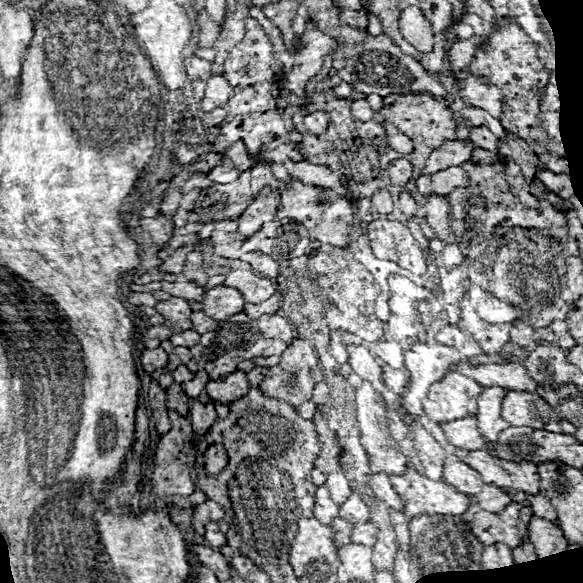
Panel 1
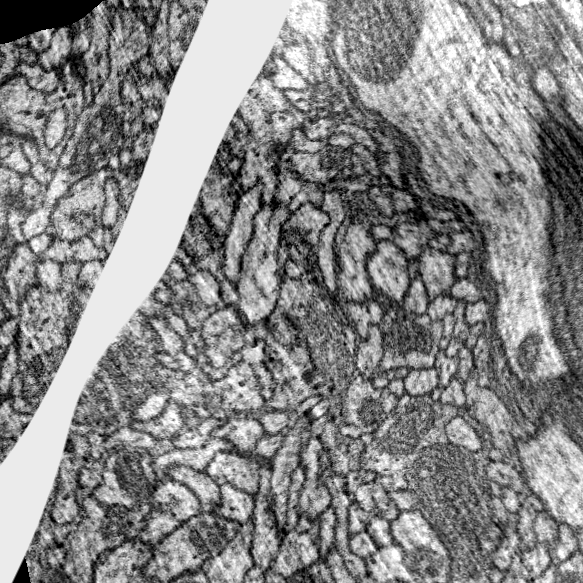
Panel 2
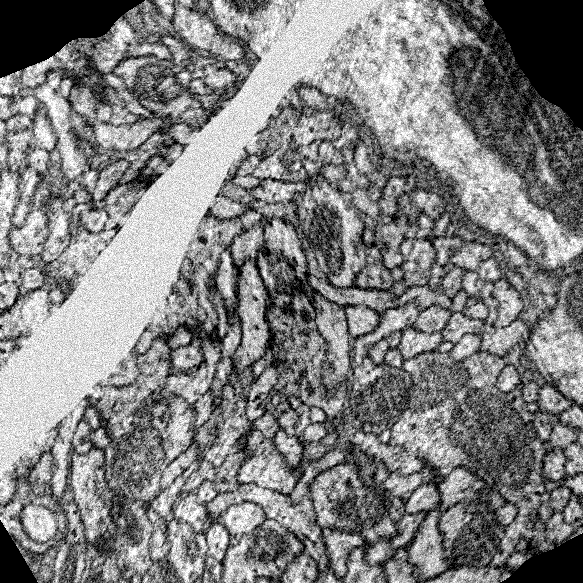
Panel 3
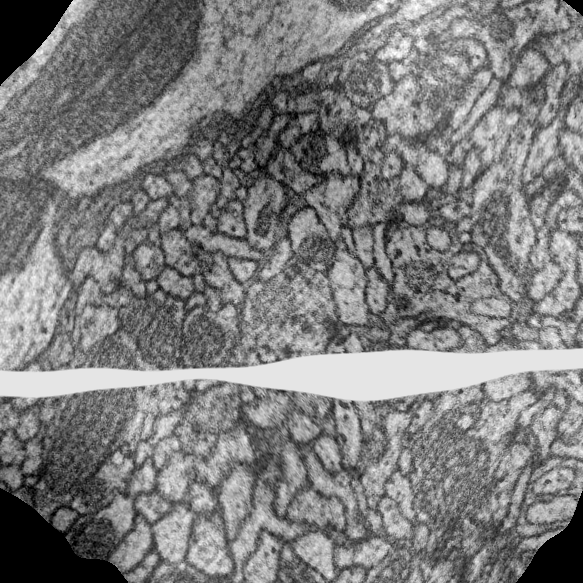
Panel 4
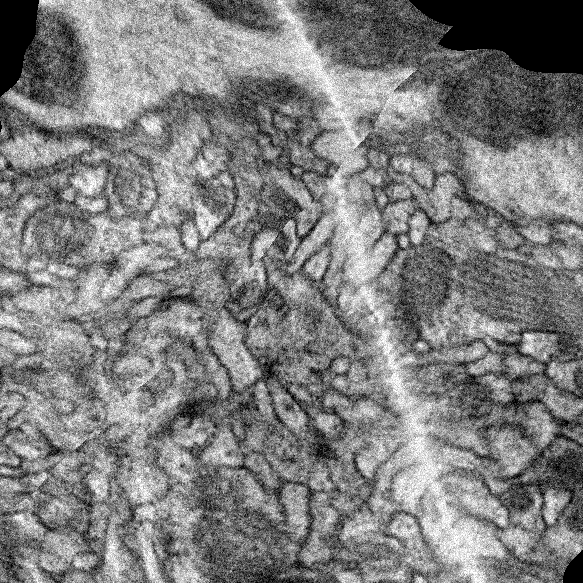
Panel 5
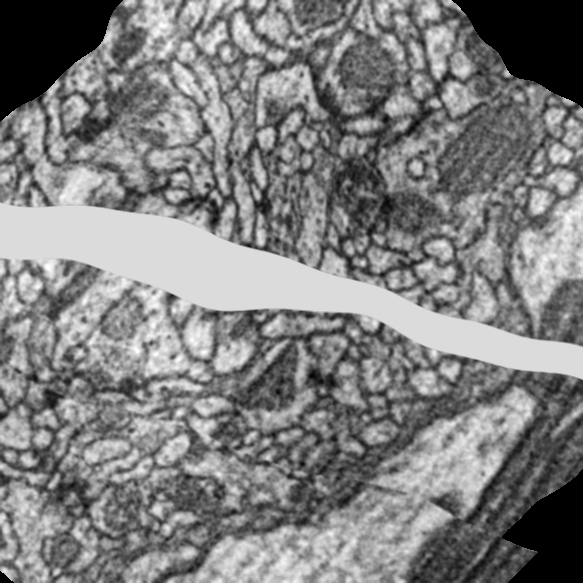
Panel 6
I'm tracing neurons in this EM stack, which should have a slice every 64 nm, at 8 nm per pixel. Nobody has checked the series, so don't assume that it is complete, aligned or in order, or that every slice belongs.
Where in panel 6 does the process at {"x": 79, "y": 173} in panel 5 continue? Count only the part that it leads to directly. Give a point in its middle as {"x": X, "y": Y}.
{"x": 177, "y": 518}

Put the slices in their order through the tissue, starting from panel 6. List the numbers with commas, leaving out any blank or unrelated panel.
6, 3, 5, 4, 2, 1

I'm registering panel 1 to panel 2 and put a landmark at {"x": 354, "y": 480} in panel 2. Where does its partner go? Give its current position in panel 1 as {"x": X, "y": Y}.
{"x": 339, "y": 461}

